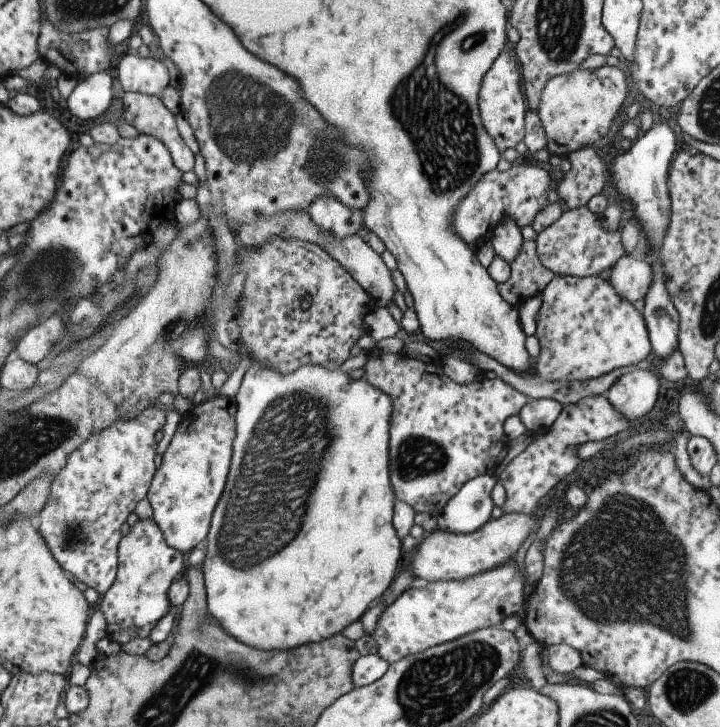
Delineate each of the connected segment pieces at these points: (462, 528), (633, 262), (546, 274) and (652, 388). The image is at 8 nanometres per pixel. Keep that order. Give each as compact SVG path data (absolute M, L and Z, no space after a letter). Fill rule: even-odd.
M479 475L467 480L445 503L441 514L436 517L439 530L451 534L471 534L491 519L491 488L496 478Z
M621 256L609 268L609 273L606 280L609 288L613 288L613 292L617 292L617 296L629 302L643 299L653 280L653 270L648 261L635 256Z
M523 240L517 256L508 265L509 277L497 284L497 290L501 298L515 308L527 298L540 294L554 276L539 262L534 240Z
M638 365L635 370L621 374L605 391L607 402L621 418L632 423L653 408L659 394L658 378L646 366Z

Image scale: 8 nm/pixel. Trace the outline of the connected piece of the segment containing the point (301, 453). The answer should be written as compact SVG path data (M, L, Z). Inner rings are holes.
M256 362L244 372L237 393L234 396L235 410L235 438L232 442L232 453L228 474L223 492L219 496L212 512L208 532L207 546L203 551L202 572L206 600L206 611L210 618L223 629L225 634L239 642L245 642L259 650L273 650L273 648L299 648L303 644L319 643L331 636L339 634L343 628L359 621L360 616L392 583L399 571L404 556L401 542L393 528L394 492L389 482L389 420L393 407L391 400L381 392L375 390L365 378L351 378L343 370L325 370L321 366L305 364L287 376L281 376L275 370L261 368ZM331 482L341 482L341 490L323 490L325 486L331 488ZM311 498L317 500L317 510L311 512L309 502ZM327 498L335 498L335 504L329 506Z

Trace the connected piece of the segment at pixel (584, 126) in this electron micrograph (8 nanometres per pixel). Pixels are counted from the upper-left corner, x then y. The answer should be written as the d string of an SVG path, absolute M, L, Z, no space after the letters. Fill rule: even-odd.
M609 65L593 70L577 68L547 80L539 95L537 116L545 133L548 154L563 157L581 148L594 147L609 132L626 96L625 74L621 68Z

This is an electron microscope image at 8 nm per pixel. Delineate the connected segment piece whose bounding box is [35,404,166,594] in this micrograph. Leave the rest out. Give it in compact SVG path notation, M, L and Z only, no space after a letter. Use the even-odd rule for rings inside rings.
M158 404L154 406L147 406L145 410L141 410L139 414L135 414L133 418L127 418L127 420L117 420L109 426L109 428L105 428L105 430L101 430L101 432L97 432L97 434L93 434L93 436L89 436L79 448L75 448L69 456L67 456L67 462L65 462L65 466L54 475L54 479L51 481L51 490L46 492L46 498L44 501L44 505L40 509L35 519L37 528L37 532L39 532L39 536L43 540L45 540L45 546L49 548L51 552L51 556L56 560L57 564L65 570L65 572L69 572L69 574L75 576L77 580L81 583L85 584L87 588L91 588L91 590L95 590L96 594L105 594L113 579L116 575L117 568L117 542L121 540L121 526L123 526L123 522L131 512L133 512L133 508L135 508L135 504L139 502L139 500L143 500L145 498L147 491L149 490L149 484L151 482L151 476L153 476L153 472L155 471L155 462L153 462L153 458L155 458L155 434L162 430L163 425L166 421L166 410L160 407Z

